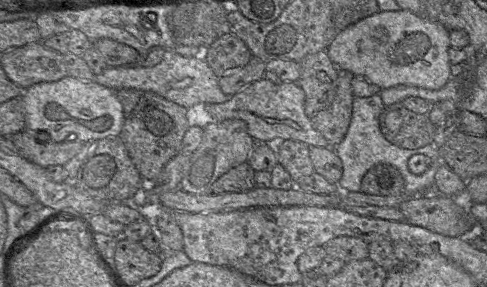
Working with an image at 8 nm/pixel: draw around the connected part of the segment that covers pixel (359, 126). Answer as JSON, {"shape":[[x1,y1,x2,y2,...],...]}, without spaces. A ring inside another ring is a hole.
{"shape":[[379,93,370,97,354,97,348,131,342,142,334,148,343,165,343,174,337,185,343,192,361,192,361,182,367,171,376,164,386,163,401,173,405,186,404,195,422,197,424,192,435,184,435,174,444,164,440,148,431,143,417,149,405,149,390,143,380,129,379,117,384,107],[415,154,423,154,431,159,429,168,419,175,412,174,408,169,408,160]]}

